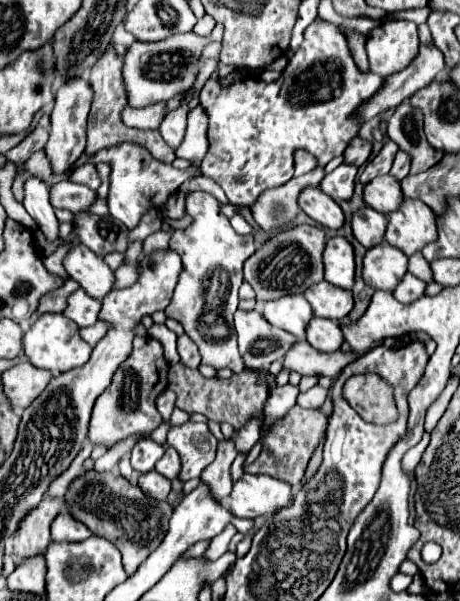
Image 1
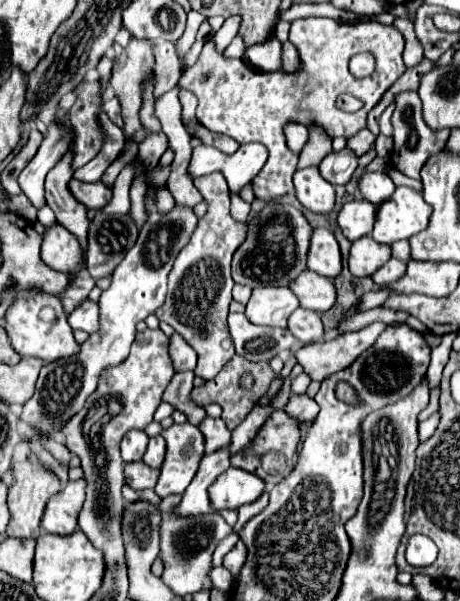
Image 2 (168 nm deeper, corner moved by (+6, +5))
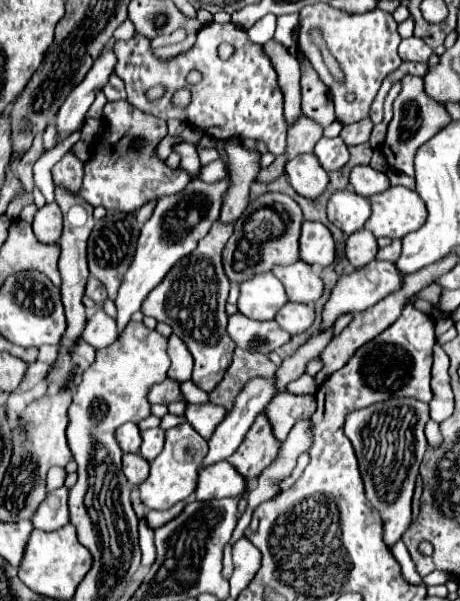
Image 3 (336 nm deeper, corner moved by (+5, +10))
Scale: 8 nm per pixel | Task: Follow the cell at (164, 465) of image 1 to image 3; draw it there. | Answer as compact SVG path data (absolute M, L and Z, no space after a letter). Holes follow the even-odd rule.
M150 428L150 430L144 430L142 432L142 448L140 448L140 454L150 462L154 460L162 448L164 448L164 430L162 428Z

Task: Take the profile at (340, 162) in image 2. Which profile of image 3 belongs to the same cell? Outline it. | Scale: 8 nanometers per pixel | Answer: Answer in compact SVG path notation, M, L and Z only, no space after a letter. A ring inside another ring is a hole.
M320 138L314 146L314 154L326 172L340 170L348 162L348 148L340 138Z

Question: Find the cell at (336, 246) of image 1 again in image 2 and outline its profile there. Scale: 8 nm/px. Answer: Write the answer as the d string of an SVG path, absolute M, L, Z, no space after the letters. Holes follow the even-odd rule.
M315 229L309 247L307 269L335 279L341 273L341 253L335 235L329 229Z

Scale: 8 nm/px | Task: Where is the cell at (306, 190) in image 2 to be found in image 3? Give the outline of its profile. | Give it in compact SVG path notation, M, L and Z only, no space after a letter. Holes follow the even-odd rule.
M298 154L288 160L286 176L292 188L304 198L318 198L328 186L328 174L314 154Z

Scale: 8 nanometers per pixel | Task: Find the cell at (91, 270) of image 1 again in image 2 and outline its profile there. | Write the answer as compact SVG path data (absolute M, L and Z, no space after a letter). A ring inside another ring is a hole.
M53 225L47 229L43 237L41 257L51 269L57 269L69 277L81 275L85 271L85 259L79 239L63 225Z

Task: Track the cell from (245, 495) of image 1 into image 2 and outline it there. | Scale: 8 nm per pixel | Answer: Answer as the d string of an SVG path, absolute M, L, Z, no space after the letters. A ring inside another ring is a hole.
M229 467L209 489L209 499L215 509L239 509L257 501L265 493L265 481L253 473Z

